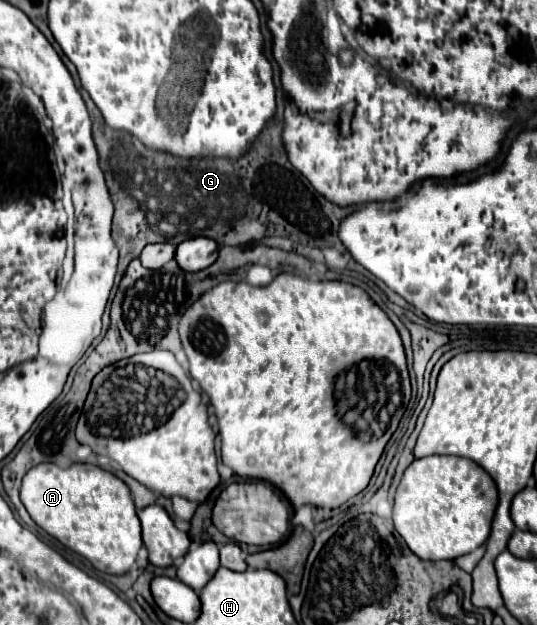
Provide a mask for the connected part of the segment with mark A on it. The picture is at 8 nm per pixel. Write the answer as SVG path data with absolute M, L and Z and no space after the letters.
M41 463L31 467L23 477L21 503L43 531L87 557L103 573L127 573L143 546L141 523L129 487L97 465L73 463L67 469L59 469L53 463Z

